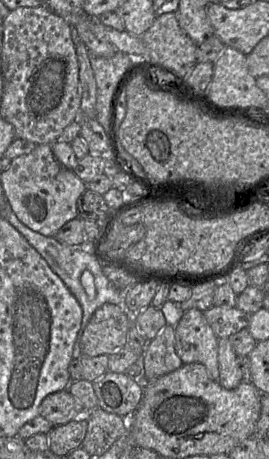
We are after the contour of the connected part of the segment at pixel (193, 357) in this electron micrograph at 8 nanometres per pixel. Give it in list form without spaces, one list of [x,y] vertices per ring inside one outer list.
[[[197,308],[184,311],[175,327],[175,350],[183,364],[201,363],[218,381],[218,337]]]

